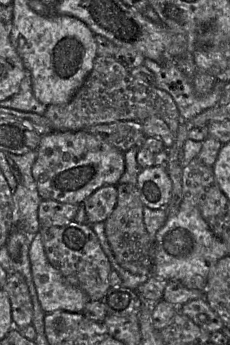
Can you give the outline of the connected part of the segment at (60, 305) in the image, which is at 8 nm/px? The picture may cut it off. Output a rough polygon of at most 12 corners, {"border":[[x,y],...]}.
{"border":[[40,233],[28,256],[45,314],[82,313],[90,301],[51,265]]}

